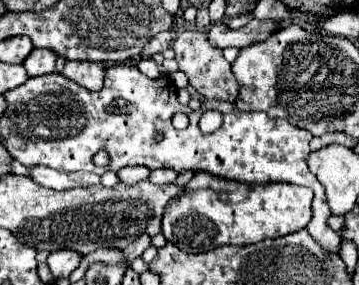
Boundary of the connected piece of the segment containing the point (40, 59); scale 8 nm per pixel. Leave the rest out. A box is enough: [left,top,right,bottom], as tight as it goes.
[23,49,57,77]

